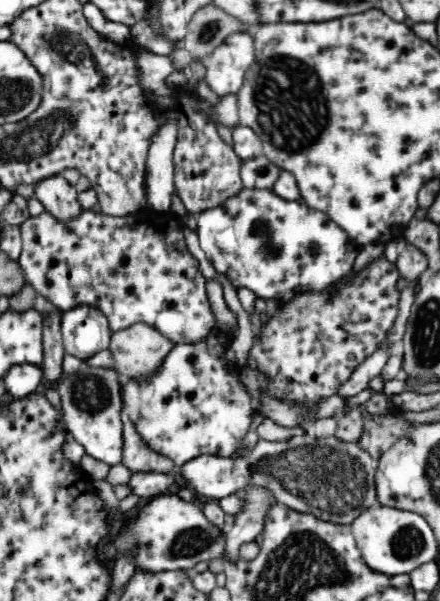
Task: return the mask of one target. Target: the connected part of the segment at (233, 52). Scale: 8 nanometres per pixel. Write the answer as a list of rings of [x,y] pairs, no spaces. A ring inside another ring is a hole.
[[[235,31],[223,39],[221,45],[204,61],[206,83],[219,95],[237,94],[243,85],[244,75],[255,61],[252,31]]]

